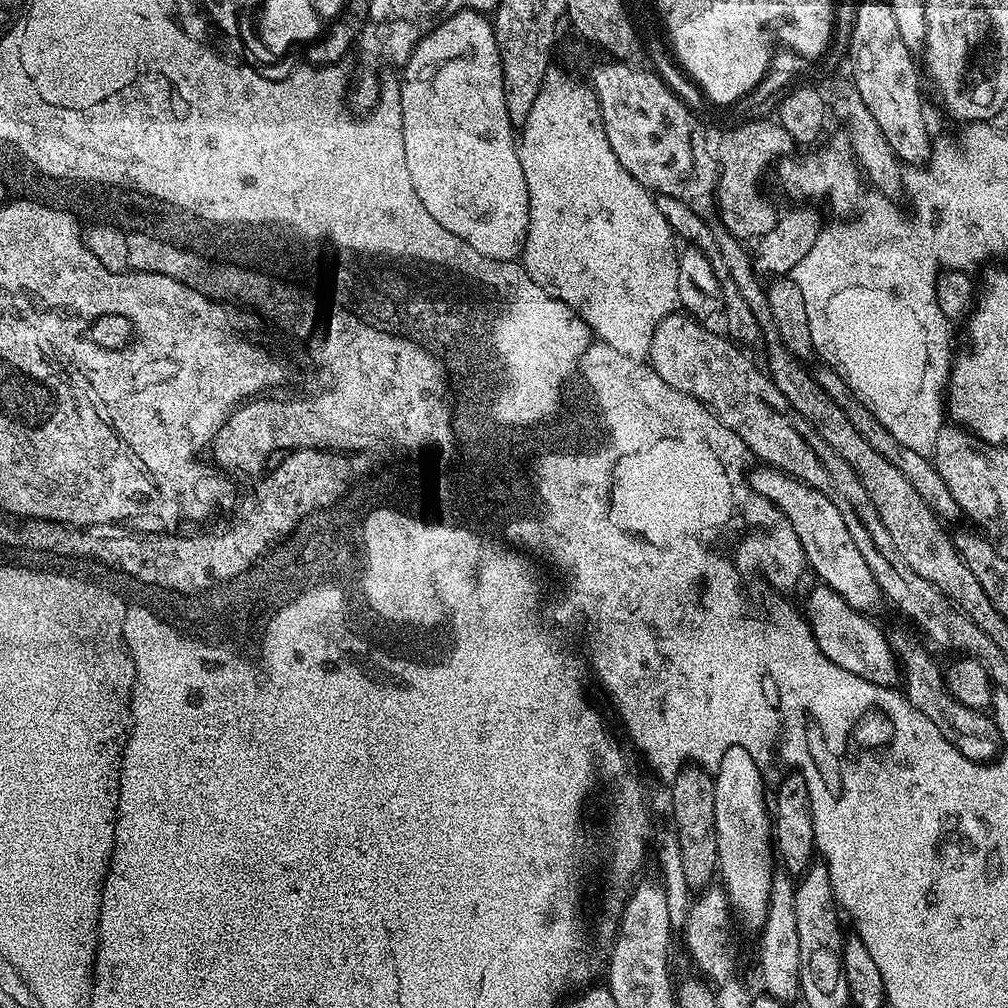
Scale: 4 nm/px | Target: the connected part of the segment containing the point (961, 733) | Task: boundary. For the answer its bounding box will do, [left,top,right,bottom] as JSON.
[894,644,1002,762]

